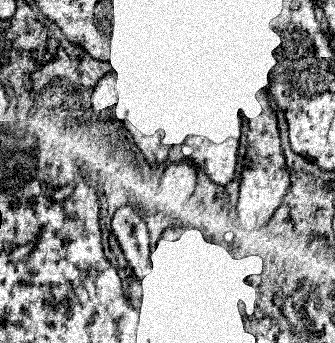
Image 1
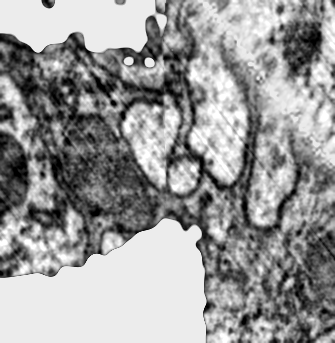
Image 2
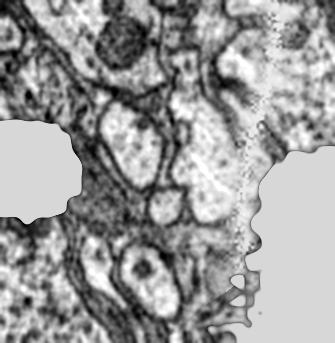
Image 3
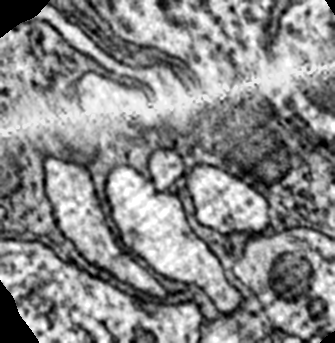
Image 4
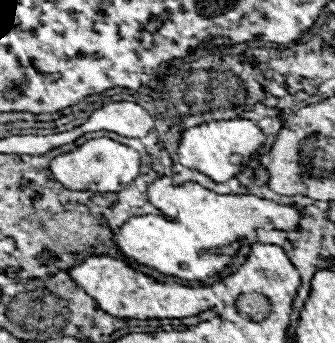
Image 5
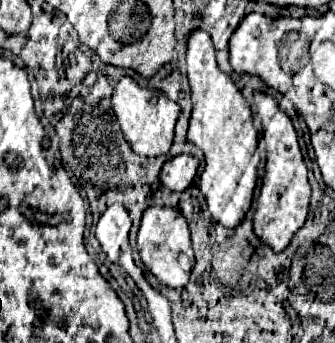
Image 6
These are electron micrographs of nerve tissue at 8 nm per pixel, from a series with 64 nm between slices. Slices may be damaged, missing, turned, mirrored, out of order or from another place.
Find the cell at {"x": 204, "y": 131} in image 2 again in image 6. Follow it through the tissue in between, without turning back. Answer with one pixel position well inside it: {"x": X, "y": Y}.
{"x": 221, "y": 125}

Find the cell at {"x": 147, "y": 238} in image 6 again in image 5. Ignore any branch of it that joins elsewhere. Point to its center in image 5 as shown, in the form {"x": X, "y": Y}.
{"x": 101, "y": 165}

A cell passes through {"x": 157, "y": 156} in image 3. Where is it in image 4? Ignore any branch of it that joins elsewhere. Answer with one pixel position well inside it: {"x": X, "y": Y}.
{"x": 228, "y": 205}

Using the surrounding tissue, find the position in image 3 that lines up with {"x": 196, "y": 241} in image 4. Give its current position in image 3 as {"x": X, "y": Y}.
{"x": 179, "y": 126}

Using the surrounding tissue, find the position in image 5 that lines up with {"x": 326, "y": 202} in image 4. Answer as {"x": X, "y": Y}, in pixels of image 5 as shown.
{"x": 293, "y": 79}

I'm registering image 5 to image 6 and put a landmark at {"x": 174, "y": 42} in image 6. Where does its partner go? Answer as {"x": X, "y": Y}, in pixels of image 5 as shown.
{"x": 287, "y": 193}

